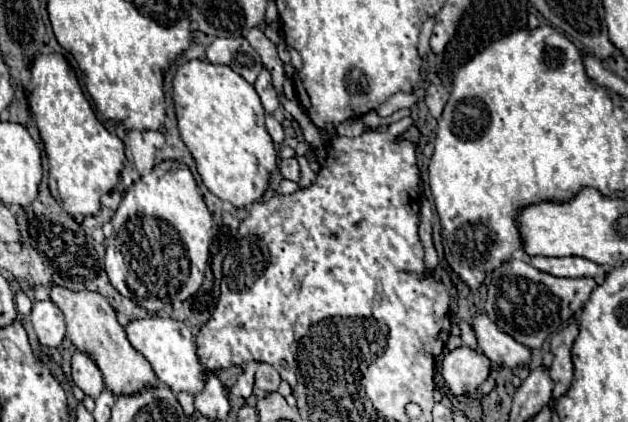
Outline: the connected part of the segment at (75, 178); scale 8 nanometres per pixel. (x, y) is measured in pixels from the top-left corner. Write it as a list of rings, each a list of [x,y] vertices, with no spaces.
[[[37,54],[31,68],[29,110],[41,132],[49,160],[49,188],[59,206],[73,218],[99,214],[101,194],[115,188],[123,170],[123,142],[91,110],[75,72],[59,54]]]

